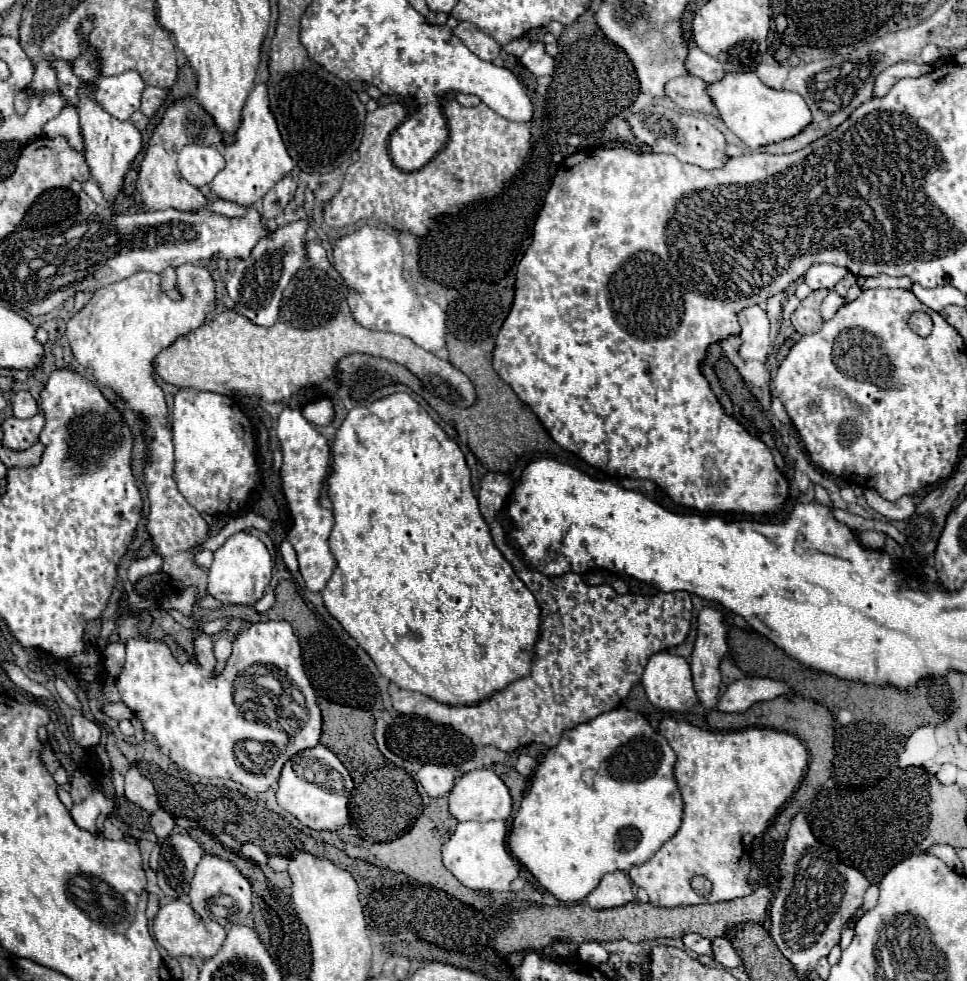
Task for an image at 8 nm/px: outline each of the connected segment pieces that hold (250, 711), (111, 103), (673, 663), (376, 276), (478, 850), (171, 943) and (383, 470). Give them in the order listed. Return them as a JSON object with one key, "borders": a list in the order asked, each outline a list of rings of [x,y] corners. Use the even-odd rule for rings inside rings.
{"borders":[[[[285,620],[259,622],[239,632],[233,642],[233,654],[223,674],[217,678],[211,676],[215,666],[211,638],[201,634],[195,642],[195,652],[197,662],[181,666],[165,642],[141,638],[129,640],[127,662],[123,674],[117,678],[121,700],[135,710],[145,732],[157,740],[161,752],[177,766],[187,768],[187,772],[197,772],[197,776],[231,778],[247,788],[257,788],[257,792],[269,790],[277,784],[283,764],[297,752],[317,746],[321,736],[321,710],[317,705],[317,695],[305,676],[301,646],[291,624]],[[253,664],[273,664],[287,674],[287,678],[305,694],[307,720],[299,720],[293,712],[283,708],[273,692],[257,694],[255,690],[237,690],[255,688],[255,674],[247,670]],[[245,740],[275,746],[277,752],[259,756],[247,754],[251,760],[247,762],[247,758],[241,758],[241,752],[237,750]],[[225,744],[233,748],[231,754],[225,754]]],[[[129,70],[109,78],[101,76],[97,80],[93,98],[97,98],[97,102],[101,102],[101,106],[105,106],[105,110],[115,118],[129,120],[131,114],[141,106],[143,88],[143,78],[135,70]]],[[[653,654],[645,666],[641,682],[649,702],[659,710],[685,712],[699,702],[693,690],[689,664],[677,654]]],[[[363,226],[359,232],[343,236],[333,246],[333,266],[341,272],[347,286],[357,290],[349,292],[347,302],[359,324],[373,330],[403,334],[429,352],[439,352],[445,346],[447,314],[437,302],[417,294],[401,276],[403,252],[395,234]]],[[[461,822],[443,846],[445,868],[467,888],[503,892],[517,878],[519,866],[507,848],[507,822]]],[[[173,900],[165,906],[159,908],[155,922],[153,922],[153,932],[157,942],[175,958],[179,956],[191,956],[191,958],[211,958],[217,954],[221,948],[221,942],[225,940],[225,928],[217,922],[205,922],[201,916],[193,912],[193,908],[181,900]]],[[[397,392],[375,400],[371,406],[359,406],[349,410],[343,424],[335,432],[331,458],[333,460],[327,478],[327,496],[333,502],[335,526],[329,536],[329,548],[337,566],[321,594],[329,614],[337,618],[341,626],[349,632],[349,636],[355,638],[357,644],[373,658],[379,672],[395,682],[399,688],[421,692],[437,702],[445,702],[451,706],[477,704],[489,698],[489,694],[503,690],[509,682],[529,674],[529,658],[533,658],[533,642],[537,642],[537,630],[541,626],[541,610],[535,596],[519,580],[511,564],[493,544],[489,526],[481,516],[477,498],[473,494],[471,470],[457,442],[451,440],[449,434],[407,392]]]]}

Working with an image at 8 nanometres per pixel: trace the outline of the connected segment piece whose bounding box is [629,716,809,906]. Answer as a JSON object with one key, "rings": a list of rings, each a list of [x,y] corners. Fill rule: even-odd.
{"rings":[[[668,716],[659,722],[659,730],[665,738],[669,738],[669,744],[677,752],[675,778],[685,798],[685,816],[679,832],[671,840],[667,840],[651,856],[649,862],[633,866],[629,870],[633,884],[645,888],[645,892],[649,894],[649,902],[655,906],[707,904],[735,900],[751,894],[753,892],[749,884],[751,840],[767,830],[771,818],[779,814],[783,804],[793,796],[795,788],[801,784],[809,764],[807,746],[795,734],[779,732],[773,728],[749,727],[733,731],[710,731]],[[699,874],[709,878],[713,884],[713,892],[707,898],[697,896],[689,884],[691,878]]]}

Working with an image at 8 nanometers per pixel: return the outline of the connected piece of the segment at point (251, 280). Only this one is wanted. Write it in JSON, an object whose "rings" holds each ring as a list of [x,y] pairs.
{"rings":[[[307,220],[293,222],[289,226],[271,230],[267,238],[261,238],[261,242],[253,248],[249,258],[243,258],[237,262],[229,282],[227,292],[235,300],[237,310],[249,318],[253,324],[259,326],[273,326],[279,314],[281,294],[291,282],[293,274],[305,264],[305,230]]]}

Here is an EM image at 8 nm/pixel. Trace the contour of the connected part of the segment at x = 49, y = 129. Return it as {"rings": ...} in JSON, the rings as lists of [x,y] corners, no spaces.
{"rings":[[[67,104],[63,106],[63,110],[59,112],[59,116],[55,116],[53,120],[49,120],[43,128],[43,132],[49,136],[49,138],[55,138],[55,136],[65,136],[69,138],[69,144],[83,152],[83,142],[81,142],[81,128],[79,128],[79,118],[77,118],[77,110]]]}

